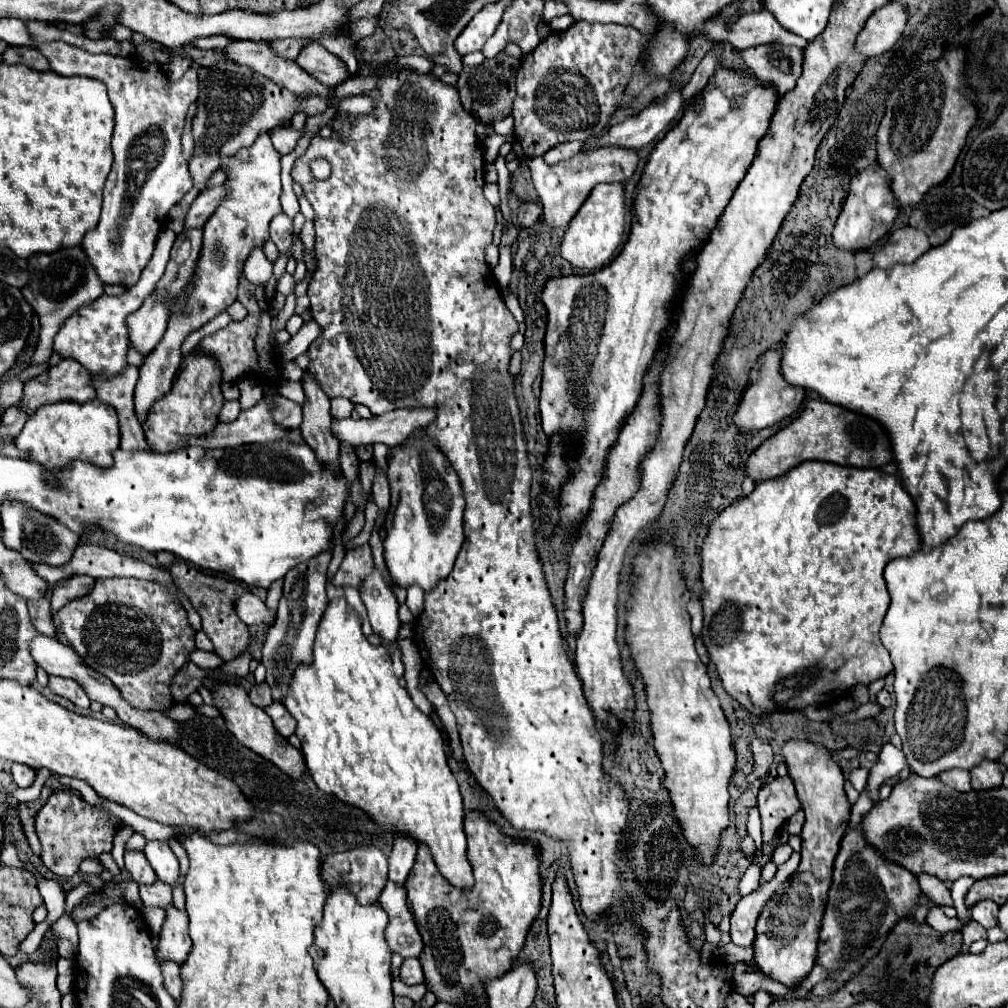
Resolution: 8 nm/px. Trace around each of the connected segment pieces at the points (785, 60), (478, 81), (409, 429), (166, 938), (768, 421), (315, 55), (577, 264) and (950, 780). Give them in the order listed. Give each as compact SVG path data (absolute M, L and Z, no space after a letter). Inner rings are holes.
M752 46L742 52L742 60L756 78L778 88L780 96L790 92L802 74L802 50L796 46Z
M500 52L496 58L492 60L484 60L484 64L480 66L464 66L460 78L458 78L458 94L462 100L462 106L468 112L474 112L480 116L480 120L484 124L494 124L502 118L506 118L512 110L512 102L516 96L516 72L520 68L520 58L508 56L504 52Z
M410 408L396 410L370 420L332 420L332 432L338 440L346 440L352 446L362 444L386 444L390 448L400 446L414 430L426 428L436 418L436 408Z
M170 906L166 910L166 922L160 930L160 944L156 960L164 962L176 962L182 964L192 948L192 940L188 936L188 914L176 910Z
M776 342L770 350L766 350L762 356L760 356L760 376L756 382L752 382L742 400L740 400L740 406L738 406L738 412L734 414L734 422L738 424L738 428L742 430L762 430L766 426L772 426L784 418L788 418L790 414L794 414L804 396L806 396L806 390L800 388L800 386L792 386L788 384L784 378L782 378L782 370L780 370L780 360L782 360L782 342Z
M314 42L300 52L300 56L296 58L296 64L302 70L310 72L314 78L318 78L322 84L332 88L344 84L350 78L346 64L338 56L330 54L326 48Z
M618 182L600 184L590 192L578 214L568 224L568 230L564 232L560 244L560 256L568 260L574 268L582 270L602 268L616 252L622 240L622 232L624 232L624 186Z
M948 770L938 776L946 786L958 790L958 792L970 792L970 772L966 770Z

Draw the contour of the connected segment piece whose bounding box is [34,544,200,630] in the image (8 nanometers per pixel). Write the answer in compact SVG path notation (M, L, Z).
M84 544L84 546L78 546L78 548L76 548L76 552L74 552L74 556L72 556L72 560L70 560L68 564L62 564L62 566L48 566L48 564L38 564L38 566L36 566L36 564L34 564L34 570L36 570L50 586L56 586L60 580L66 580L66 578L76 576L76 574L88 574L88 576L92 576L92 578L114 578L114 576L118 578L118 576L126 576L126 578L156 580L156 582L160 582L162 586L168 586L168 588L172 588L172 590L178 594L178 598L180 598L180 602L182 602L186 614L188 614L190 626L192 626L194 630L200 630L200 616L198 616L198 612L192 608L192 604L188 602L188 598L174 586L174 580L172 580L172 576L170 576L170 572L168 572L166 568L154 568L154 566L150 566L150 564L146 564L146 562L140 562L140 560L122 556L122 554L114 552L114 550L104 548L104 546L98 546L98 544Z

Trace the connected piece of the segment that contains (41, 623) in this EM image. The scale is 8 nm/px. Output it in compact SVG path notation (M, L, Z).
M46 596L44 600L30 600L28 602L28 612L32 618L32 624L40 634L46 634L50 638L56 638L56 628L50 616L50 598Z

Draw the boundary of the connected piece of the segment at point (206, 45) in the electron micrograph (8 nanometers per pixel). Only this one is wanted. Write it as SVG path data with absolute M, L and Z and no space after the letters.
M212 36L212 38L198 38L192 44L200 50L222 50L232 42L234 42L234 38L230 38L230 36Z

